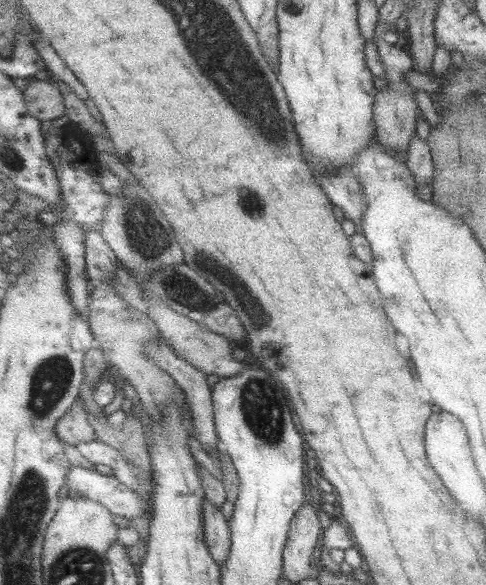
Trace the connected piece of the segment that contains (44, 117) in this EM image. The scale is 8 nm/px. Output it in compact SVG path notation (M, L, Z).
M49 79L29 82L24 96L30 113L43 122L51 122L67 114L63 92Z

